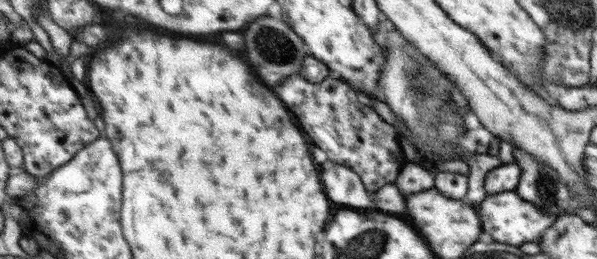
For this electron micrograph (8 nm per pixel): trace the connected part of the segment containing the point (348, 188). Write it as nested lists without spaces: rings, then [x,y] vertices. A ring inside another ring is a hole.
[[[335,163],[333,169],[325,171],[325,189],[329,189],[329,197],[339,205],[361,209],[375,207],[372,193],[367,193],[359,175],[344,164]]]

